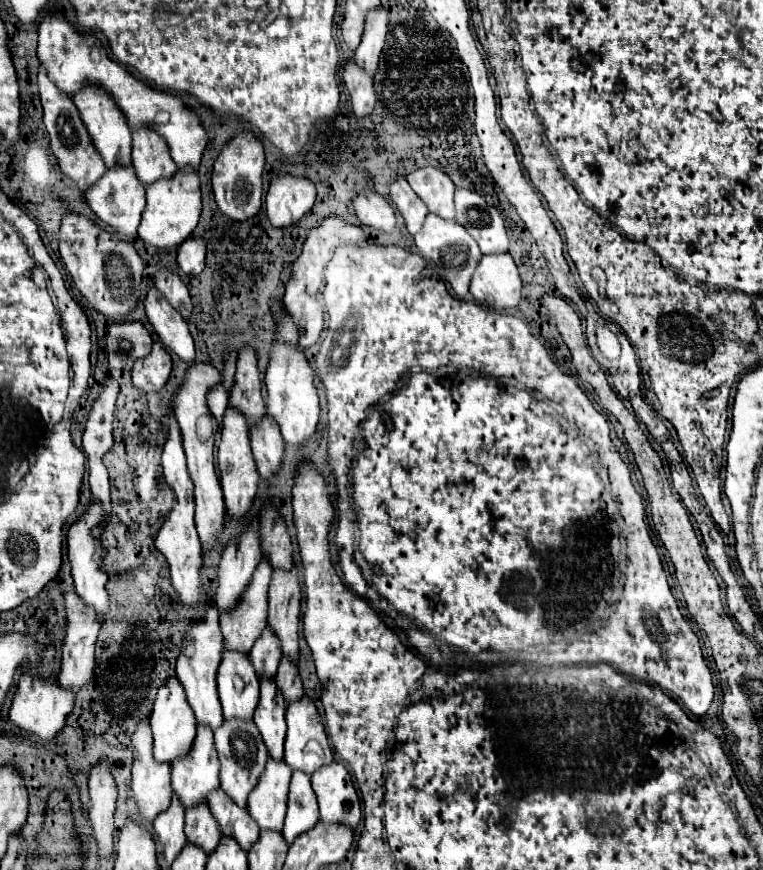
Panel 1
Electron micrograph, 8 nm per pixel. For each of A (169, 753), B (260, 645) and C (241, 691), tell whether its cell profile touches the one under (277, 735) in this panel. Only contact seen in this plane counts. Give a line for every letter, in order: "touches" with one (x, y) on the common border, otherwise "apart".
A: apart
B: touches (266, 676)
C: touches (258, 698)

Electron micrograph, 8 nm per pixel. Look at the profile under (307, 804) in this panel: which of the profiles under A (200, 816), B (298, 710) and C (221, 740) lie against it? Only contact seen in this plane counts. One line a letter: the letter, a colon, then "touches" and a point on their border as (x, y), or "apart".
A: apart
B: touches (302, 771)
C: apart

